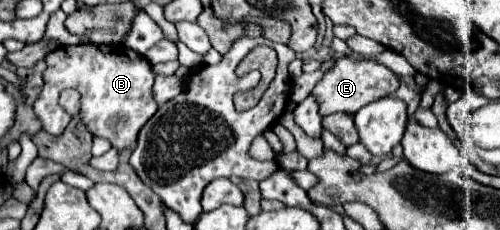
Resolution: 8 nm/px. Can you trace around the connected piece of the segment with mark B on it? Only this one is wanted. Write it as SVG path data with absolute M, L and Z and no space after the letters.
M76 44L60 46L54 54L46 56L48 68L44 70L44 88L38 100L32 104L42 126L50 134L62 134L66 128L66 112L58 104L58 96L64 88L78 88L82 94L82 120L94 136L108 138L118 150L134 148L134 138L138 130L154 116L158 104L152 98L154 74L150 62L120 46L100 46L100 44Z

